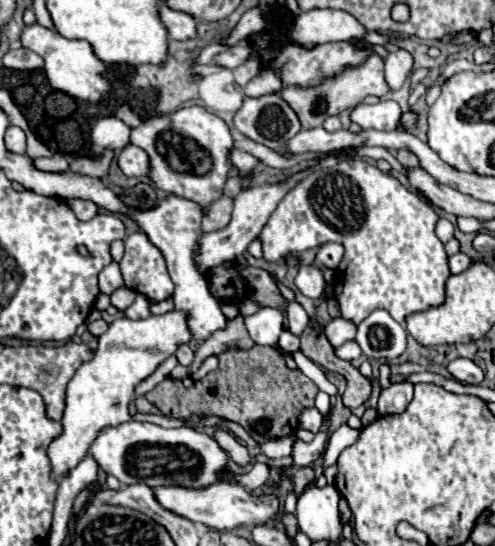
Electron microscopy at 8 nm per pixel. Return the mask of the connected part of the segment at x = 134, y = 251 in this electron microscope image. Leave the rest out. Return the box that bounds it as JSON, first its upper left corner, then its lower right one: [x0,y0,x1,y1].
[119,232,173,302]

